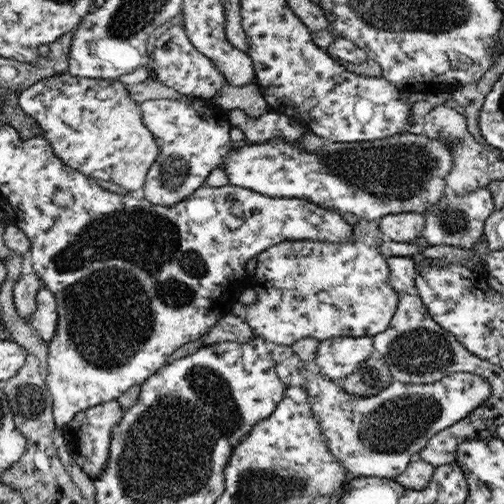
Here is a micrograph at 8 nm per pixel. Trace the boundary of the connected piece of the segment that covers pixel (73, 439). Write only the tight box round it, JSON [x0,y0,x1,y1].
[62,400,124,478]

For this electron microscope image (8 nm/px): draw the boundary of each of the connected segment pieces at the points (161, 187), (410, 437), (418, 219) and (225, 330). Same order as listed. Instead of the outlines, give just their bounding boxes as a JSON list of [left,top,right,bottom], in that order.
[[141,98,234,206],[299,366,491,477],[378,214,425,243],[201,313,254,345]]

